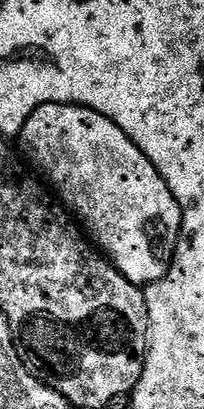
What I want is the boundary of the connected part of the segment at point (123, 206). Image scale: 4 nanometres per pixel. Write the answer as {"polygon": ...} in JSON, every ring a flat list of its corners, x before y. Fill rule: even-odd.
{"polygon":[[40,105,37,107,36,112,33,113,32,118,24,124,22,136,19,138,18,144,24,148,25,155,28,156,34,164,44,164,44,173,48,176,49,181,47,181,47,184,54,190,55,196,59,198,69,210,74,211,74,213,77,208,77,214,75,213,75,216,78,218,79,224,86,230,87,236,94,242,95,248,115,265,116,270,118,270,131,285,144,287,147,286,150,281,150,277,147,277,144,273,156,273,152,275,163,275,167,273,172,255,176,251,176,240,180,237,180,218,177,213,178,206,174,199,174,195,170,191,168,184,162,179,158,170,152,168,152,166,147,163,141,163,139,160,137,160,138,162,120,161,120,141,123,142,124,140,125,136,120,128,110,119,106,119,106,115,102,115,98,111,85,109,82,105]]}

